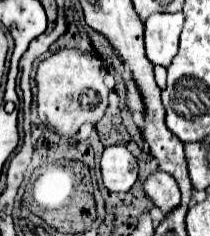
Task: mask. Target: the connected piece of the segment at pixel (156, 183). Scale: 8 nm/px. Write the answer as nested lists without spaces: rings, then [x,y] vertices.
[[[155,170],[149,174],[143,182],[143,190],[163,214],[171,212],[171,208],[179,204],[179,186],[171,180],[171,176],[167,176],[167,172]]]

